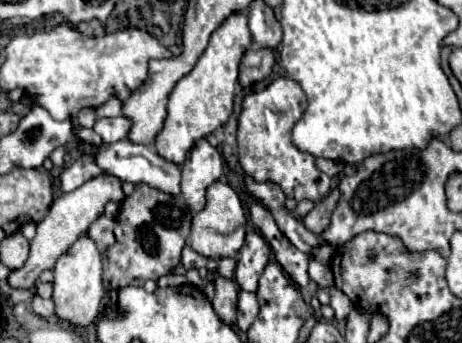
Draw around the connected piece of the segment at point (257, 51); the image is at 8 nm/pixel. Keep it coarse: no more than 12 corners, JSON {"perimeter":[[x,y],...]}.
{"perimeter":[[250,48],[240,62],[240,84],[272,72],[272,48]]}

